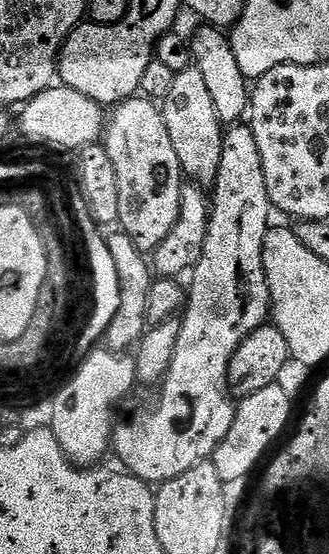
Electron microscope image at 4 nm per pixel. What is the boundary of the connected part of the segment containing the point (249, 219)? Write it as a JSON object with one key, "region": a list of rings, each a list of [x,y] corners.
{"region":[[[247,124],[230,125],[225,130],[225,135],[223,136],[223,156],[219,159],[217,179],[213,181],[211,187],[209,231],[207,232],[207,240],[203,244],[203,256],[197,261],[196,266],[191,271],[193,283],[188,283],[187,301],[183,307],[183,313],[180,315],[179,344],[175,344],[175,356],[171,356],[171,364],[167,368],[165,377],[159,383],[161,395],[157,398],[157,407],[146,418],[141,418],[138,422],[118,421],[113,427],[112,453],[114,455],[117,453],[118,460],[122,462],[120,465],[128,473],[134,474],[141,482],[160,484],[171,480],[175,476],[183,476],[183,472],[187,472],[187,468],[195,468],[195,464],[212,459],[213,453],[216,452],[223,440],[223,436],[227,436],[227,432],[231,432],[231,424],[235,420],[237,408],[233,395],[229,393],[229,365],[239,348],[239,344],[243,344],[243,340],[247,340],[247,336],[251,336],[251,332],[255,332],[260,326],[266,325],[271,318],[269,285],[267,284],[265,269],[263,268],[263,240],[271,228],[269,214],[271,215],[271,207],[269,205],[269,197],[267,196],[267,176],[263,176],[263,156],[259,156],[259,144],[255,144],[255,132]]]}

